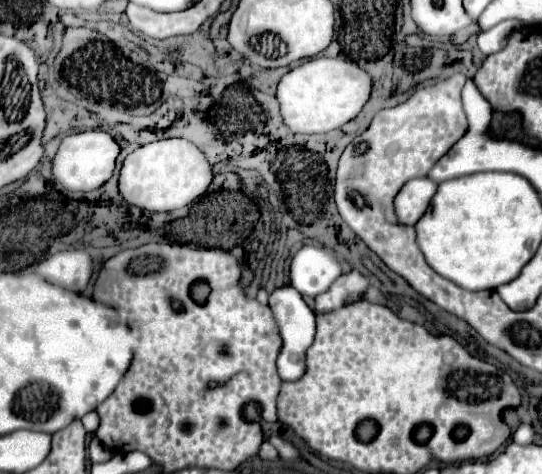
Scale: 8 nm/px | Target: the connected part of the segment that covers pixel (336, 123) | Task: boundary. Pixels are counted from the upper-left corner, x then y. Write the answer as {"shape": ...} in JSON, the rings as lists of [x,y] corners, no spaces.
{"shape":[[[315,57],[289,73],[277,83],[277,101],[283,123],[293,133],[329,133],[351,121],[371,93],[371,77],[351,61]]]}

